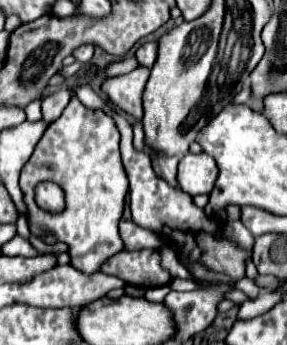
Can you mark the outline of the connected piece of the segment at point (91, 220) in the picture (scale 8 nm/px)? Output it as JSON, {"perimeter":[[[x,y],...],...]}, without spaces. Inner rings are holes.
{"perimeter":[[[71,90],[71,100],[63,114],[47,126],[43,138],[35,146],[35,152],[21,172],[19,186],[27,206],[29,232],[35,238],[53,234],[57,240],[65,242],[69,246],[71,266],[77,270],[93,274],[111,254],[123,250],[117,226],[123,216],[129,180],[121,164],[119,130],[113,118],[105,116],[103,110],[85,108],[75,96],[75,90]],[[43,180],[53,180],[65,190],[67,206],[61,214],[45,214],[35,206],[33,190]]]}

